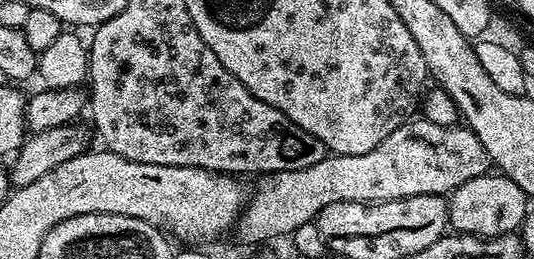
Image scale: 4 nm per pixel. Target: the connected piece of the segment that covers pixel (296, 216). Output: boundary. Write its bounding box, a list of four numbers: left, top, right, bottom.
[235,117,491,243]

